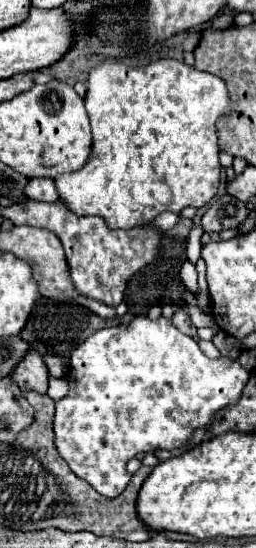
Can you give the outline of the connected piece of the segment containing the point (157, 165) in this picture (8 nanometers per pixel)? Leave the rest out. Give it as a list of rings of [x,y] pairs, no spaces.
[[[160,59],[156,63],[148,63],[142,67],[130,67],[124,63],[100,63],[90,71],[88,77],[88,93],[84,97],[86,101],[86,111],[90,117],[90,125],[92,125],[92,153],[86,161],[86,165],[80,171],[74,173],[64,173],[54,177],[54,185],[58,191],[60,201],[76,211],[76,215],[98,215],[106,221],[106,225],[110,225],[112,229],[134,229],[134,227],[142,227],[148,225],[156,215],[164,213],[164,211],[172,211],[172,213],[180,213],[184,207],[204,207],[218,191],[218,179],[220,179],[220,161],[218,161],[218,135],[216,135],[216,121],[222,117],[222,111],[228,109],[230,105],[230,97],[226,91],[226,83],[210,73],[204,71],[196,71],[194,67],[180,63],[176,59]]]

